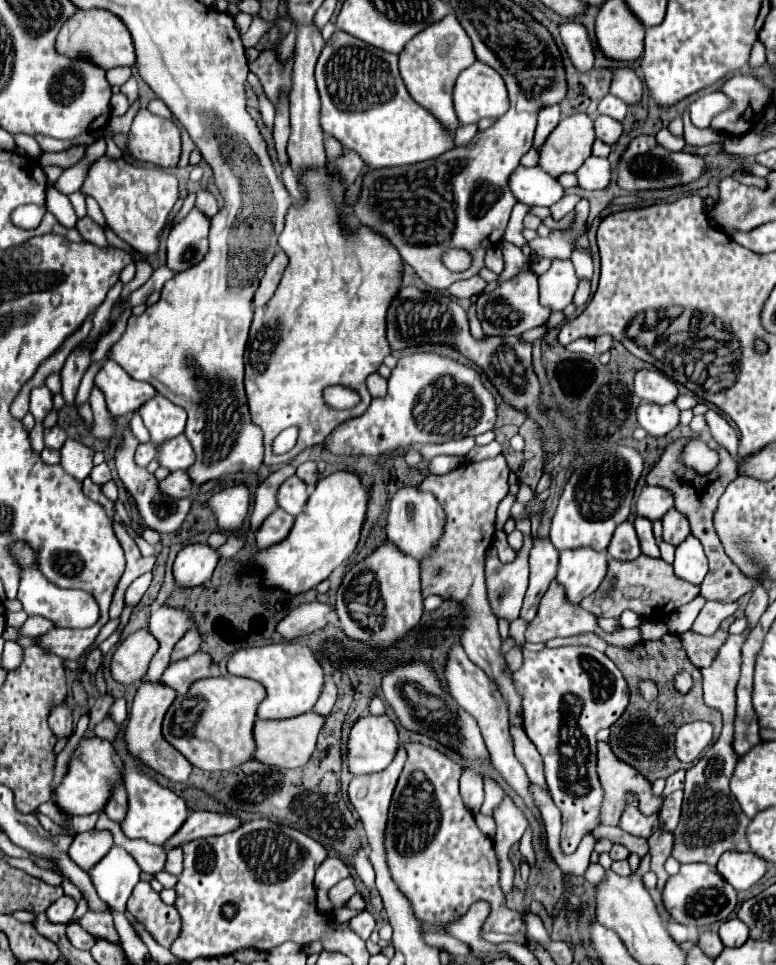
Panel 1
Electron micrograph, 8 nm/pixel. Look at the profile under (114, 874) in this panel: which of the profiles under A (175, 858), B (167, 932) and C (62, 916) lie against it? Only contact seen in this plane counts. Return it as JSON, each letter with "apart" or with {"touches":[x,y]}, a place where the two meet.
{"A":"apart","B":{"touches":[130,894]},"C":"apart"}

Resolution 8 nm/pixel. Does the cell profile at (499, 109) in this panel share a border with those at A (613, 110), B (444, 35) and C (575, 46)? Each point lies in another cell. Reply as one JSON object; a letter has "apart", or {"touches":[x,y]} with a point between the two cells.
{"A":"apart","B":{"touches":[453,91]},"C":"apart"}

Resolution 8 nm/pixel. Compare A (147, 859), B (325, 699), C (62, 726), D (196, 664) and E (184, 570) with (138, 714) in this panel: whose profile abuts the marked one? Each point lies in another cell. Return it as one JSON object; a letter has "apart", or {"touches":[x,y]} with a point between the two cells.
{"A":"apart","B":"apart","C":"apart","D":{"touches":[169,686]},"E":"apart"}

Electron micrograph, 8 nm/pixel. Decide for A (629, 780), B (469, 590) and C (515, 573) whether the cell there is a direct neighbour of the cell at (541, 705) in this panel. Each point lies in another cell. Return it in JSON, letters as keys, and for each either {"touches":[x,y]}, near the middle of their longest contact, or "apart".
{"A":{"touches":[600,783]},"B":{"touches":[520,698]},"C":"apart"}

